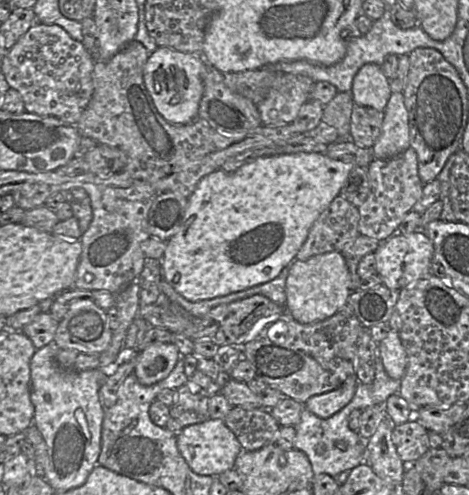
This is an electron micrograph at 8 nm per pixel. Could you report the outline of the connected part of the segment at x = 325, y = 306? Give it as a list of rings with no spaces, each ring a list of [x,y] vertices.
[[[339,251],[314,255],[305,261],[296,259],[286,278],[285,310],[302,324],[325,320],[348,304],[350,280],[346,261]]]

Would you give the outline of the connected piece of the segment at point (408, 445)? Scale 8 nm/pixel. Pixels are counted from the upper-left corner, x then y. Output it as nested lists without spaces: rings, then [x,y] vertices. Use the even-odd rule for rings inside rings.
[[[415,417],[394,426],[392,441],[404,463],[414,463],[430,448],[428,430]]]

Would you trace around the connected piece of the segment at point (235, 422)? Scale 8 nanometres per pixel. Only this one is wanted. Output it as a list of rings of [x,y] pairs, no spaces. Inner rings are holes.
[[[233,406],[224,419],[240,442],[242,449],[258,450],[275,444],[280,424],[265,408]]]

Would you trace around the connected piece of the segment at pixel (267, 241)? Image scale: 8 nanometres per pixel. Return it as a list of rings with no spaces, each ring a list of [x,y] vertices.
[[[298,152],[259,157],[250,163],[242,165],[234,172],[217,169],[209,173],[197,183],[193,193],[188,197],[188,204],[181,226],[177,233],[167,241],[166,249],[161,259],[162,278],[181,296],[192,302],[225,296],[273,280],[296,257],[296,254],[306,241],[313,223],[332,200],[340,195],[341,189],[354,166],[353,163],[348,161],[332,159],[325,153]]]

